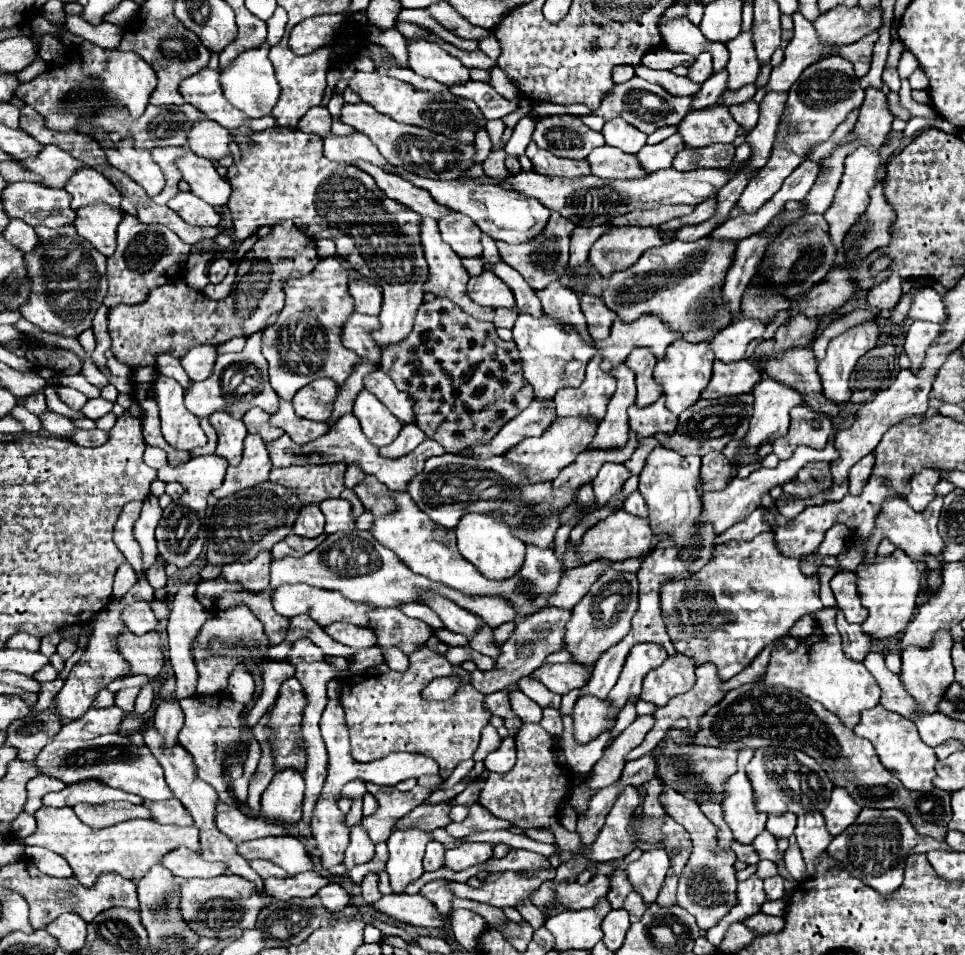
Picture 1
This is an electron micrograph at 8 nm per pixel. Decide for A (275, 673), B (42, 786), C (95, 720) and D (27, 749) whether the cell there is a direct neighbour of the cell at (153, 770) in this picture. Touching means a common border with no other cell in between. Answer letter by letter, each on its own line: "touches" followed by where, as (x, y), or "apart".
A: apart
B: touches (54, 778)
C: touches (84, 739)
D: touches (41, 748)

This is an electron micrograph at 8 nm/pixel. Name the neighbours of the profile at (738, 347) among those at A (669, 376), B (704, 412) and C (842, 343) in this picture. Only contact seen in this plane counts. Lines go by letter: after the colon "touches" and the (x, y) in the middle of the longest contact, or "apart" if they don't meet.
A: touches (711, 346)
B: apart
C: apart

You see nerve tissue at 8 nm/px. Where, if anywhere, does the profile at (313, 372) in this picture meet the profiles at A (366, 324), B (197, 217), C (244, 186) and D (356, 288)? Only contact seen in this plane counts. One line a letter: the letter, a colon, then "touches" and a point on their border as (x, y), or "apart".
A: touches (341, 338)
B: apart
C: touches (341, 259)
D: touches (351, 297)

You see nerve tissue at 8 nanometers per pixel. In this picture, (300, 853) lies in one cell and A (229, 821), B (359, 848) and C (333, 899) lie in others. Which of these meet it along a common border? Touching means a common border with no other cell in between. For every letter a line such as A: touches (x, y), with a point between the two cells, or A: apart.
A: touches (263, 836)
B: apart
C: apart

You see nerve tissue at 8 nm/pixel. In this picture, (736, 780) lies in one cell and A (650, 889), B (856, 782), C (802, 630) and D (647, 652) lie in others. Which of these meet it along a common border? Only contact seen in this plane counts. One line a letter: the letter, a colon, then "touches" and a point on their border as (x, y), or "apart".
A: apart
B: touches (746, 746)
C: apart
D: apart

